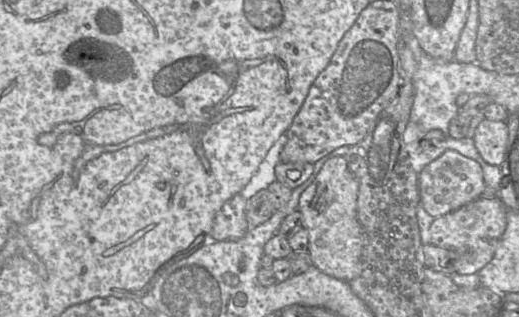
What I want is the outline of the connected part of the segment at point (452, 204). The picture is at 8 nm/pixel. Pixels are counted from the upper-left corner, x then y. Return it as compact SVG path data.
M446 150L419 174L420 204L434 218L451 213L482 196L485 190L481 166L454 150Z

